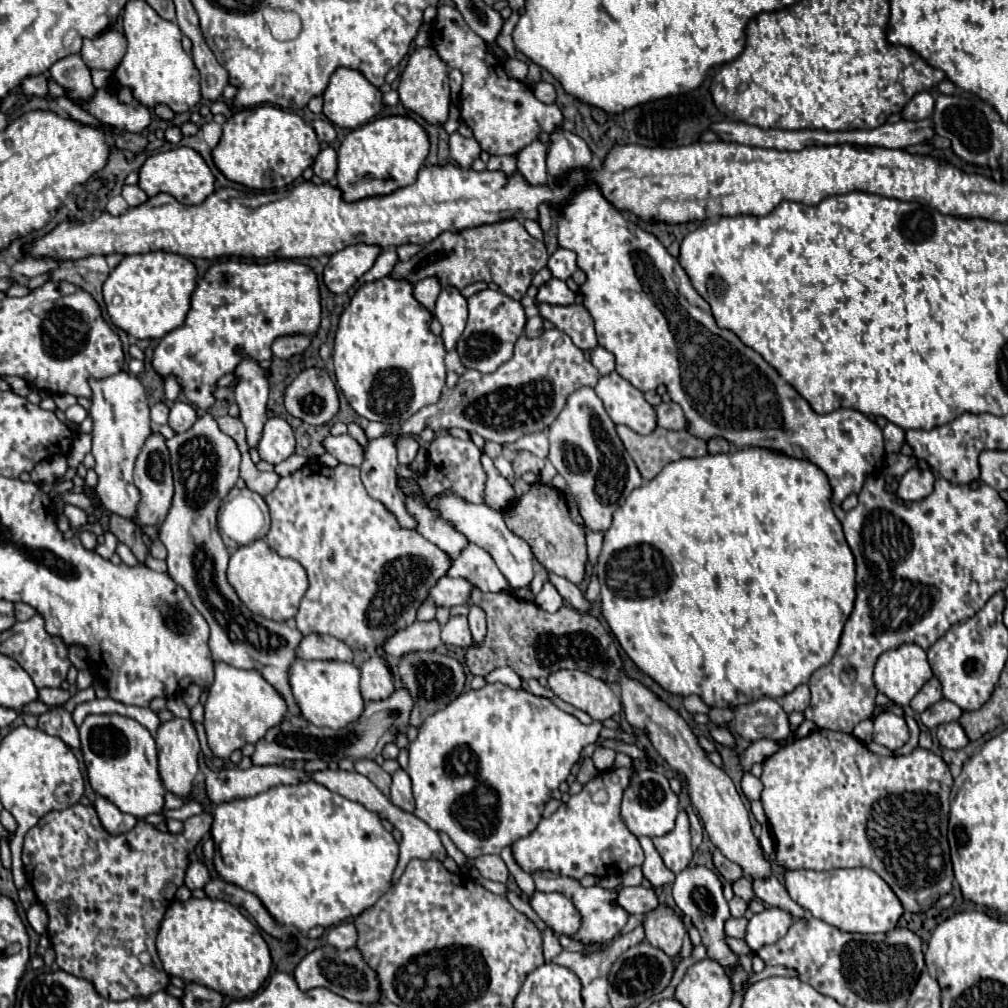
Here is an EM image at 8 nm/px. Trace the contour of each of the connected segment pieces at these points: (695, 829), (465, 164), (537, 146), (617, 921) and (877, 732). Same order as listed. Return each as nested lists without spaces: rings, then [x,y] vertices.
[[[690,805],[690,807],[686,807],[686,813],[688,813],[690,825],[692,825],[692,845],[694,845],[694,847],[698,847],[698,845],[702,843],[702,833],[704,833],[702,823],[700,823],[700,819],[698,819],[696,811],[692,809],[692,805]]]
[[[458,131],[450,135],[450,155],[462,169],[470,169],[474,159],[480,157],[480,153],[482,153],[482,147],[478,145],[478,141],[474,141],[474,137],[466,139]]]
[[[532,141],[526,149],[522,149],[518,153],[518,173],[530,185],[548,185],[550,179],[546,175],[546,145]]]
[[[534,871],[532,879],[534,879],[534,885],[536,885],[538,891],[542,891],[542,893],[558,891],[558,893],[564,893],[566,897],[570,897],[574,901],[576,909],[582,915],[582,927],[576,933],[576,937],[582,939],[586,945],[596,945],[600,941],[614,939],[614,935],[626,925],[626,921],[630,917],[622,907],[616,905],[616,891],[608,891],[608,889],[602,889],[598,885],[594,885],[594,887],[580,887],[578,881],[574,881],[570,877],[560,877],[560,875],[550,873],[550,871]]]
[[[880,713],[874,721],[874,741],[888,749],[900,749],[910,739],[908,725],[894,713]]]

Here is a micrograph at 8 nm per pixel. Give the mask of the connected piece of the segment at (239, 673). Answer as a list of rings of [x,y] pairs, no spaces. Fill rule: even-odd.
[[[216,663],[214,673],[214,685],[208,691],[208,701],[204,705],[204,729],[212,753],[224,759],[230,757],[232,751],[242,749],[246,743],[258,743],[268,729],[284,721],[288,709],[282,695],[256,669],[246,671],[228,663]]]

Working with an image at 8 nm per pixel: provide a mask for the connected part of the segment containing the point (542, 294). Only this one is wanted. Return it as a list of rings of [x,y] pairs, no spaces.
[[[550,279],[538,289],[536,303],[550,303],[550,305],[572,305],[574,303],[574,291],[568,289],[568,285],[560,279]]]

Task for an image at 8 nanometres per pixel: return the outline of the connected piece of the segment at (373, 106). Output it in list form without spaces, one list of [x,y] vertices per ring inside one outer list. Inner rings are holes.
[[[336,69],[332,73],[330,83],[322,97],[324,97],[322,113],[336,127],[344,127],[344,129],[356,129],[356,127],[368,123],[372,117],[382,113],[382,109],[386,107],[382,103],[382,91],[378,87],[370,85],[370,81],[366,81],[366,77],[362,77],[362,73],[358,73],[354,69]]]

